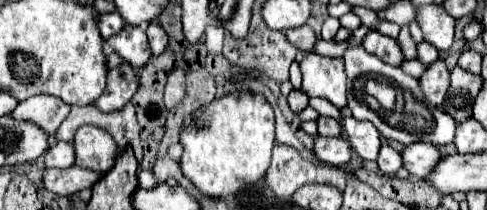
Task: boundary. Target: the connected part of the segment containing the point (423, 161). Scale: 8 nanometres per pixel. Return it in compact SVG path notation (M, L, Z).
M415 142L403 150L403 166L411 172L411 176L425 180L433 172L433 166L441 162L441 156L443 152L437 146L427 142Z

